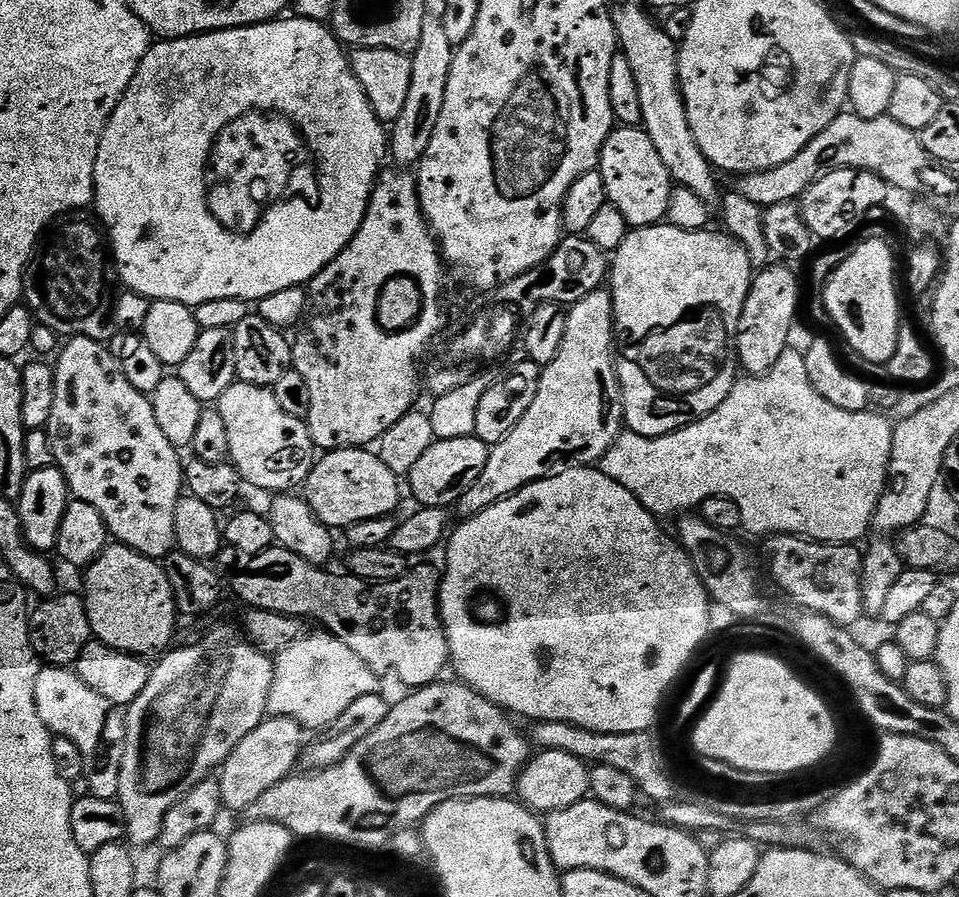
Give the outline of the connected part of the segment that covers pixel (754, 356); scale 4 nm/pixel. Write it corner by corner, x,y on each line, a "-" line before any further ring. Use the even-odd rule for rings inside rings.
772,262
769,268
764,268
755,273
752,278
752,285
748,291
746,302
742,306
742,314
738,318
738,330
736,331
736,359
739,367
749,376
761,376
766,374
782,358
782,354
790,347
790,326
798,318
796,312
800,308
800,280
795,276
791,267
780,262

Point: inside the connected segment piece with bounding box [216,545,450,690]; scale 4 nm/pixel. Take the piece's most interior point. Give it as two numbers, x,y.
395,626

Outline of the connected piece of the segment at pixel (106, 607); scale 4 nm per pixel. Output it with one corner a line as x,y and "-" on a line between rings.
112,542
96,561
88,565
83,576
82,599
86,606
86,614
92,627
93,637
101,644
110,646
119,652
128,652
131,656
148,658
151,657
151,652
163,653
173,643
171,640
172,635
176,632
178,613
174,594
170,590
170,582
166,578
163,567
157,561
138,554
125,544

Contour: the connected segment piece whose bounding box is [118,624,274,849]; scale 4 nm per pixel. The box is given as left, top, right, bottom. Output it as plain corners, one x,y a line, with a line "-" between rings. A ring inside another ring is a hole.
220,624
217,628
210,629
201,640
196,640
193,644
186,645
185,648
175,648
165,651
157,659
161,660
154,664
150,678
146,682
146,690
142,690
142,694
138,694
136,701
127,705
126,708
124,722
126,746
122,754
122,770
118,778
118,799
126,818
126,840
133,849
144,848
147,844
155,845
162,834
162,822
166,814
170,814
172,807
186,794
190,794
190,790
194,790
198,782
209,779
220,765
226,762
226,758
230,758
234,746
238,746
238,742
242,742
242,738
246,738
246,734
250,734
250,730
257,728
269,715
268,699
270,698
270,686
274,682
273,657
265,653
263,649
257,648
239,627
236,629
232,624

